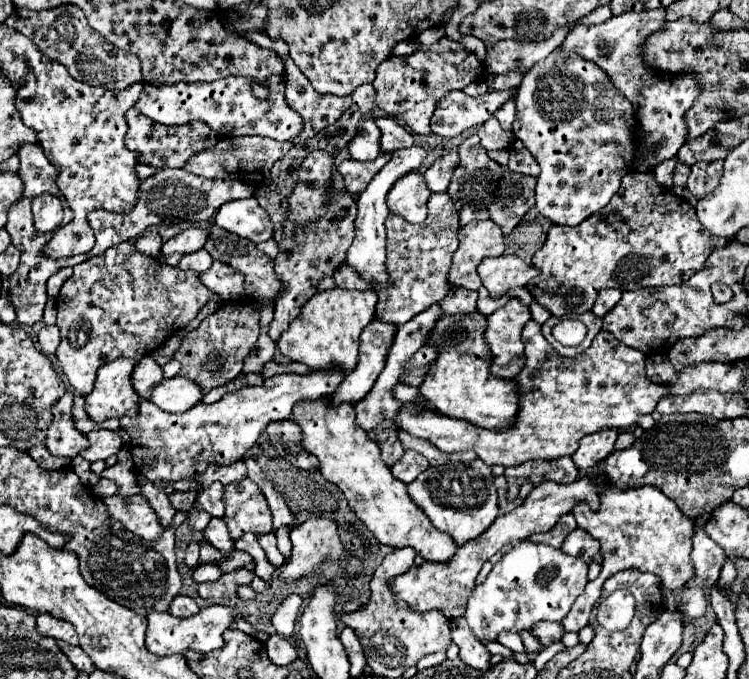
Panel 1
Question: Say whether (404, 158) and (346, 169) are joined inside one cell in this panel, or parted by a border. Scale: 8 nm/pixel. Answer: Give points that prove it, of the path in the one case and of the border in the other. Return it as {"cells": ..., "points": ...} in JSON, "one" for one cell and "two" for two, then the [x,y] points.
{"cells":"two","points":[[356,198],[359,198],[359,195],[365,191],[367,185],[375,178],[375,175],[392,159],[394,152]]}

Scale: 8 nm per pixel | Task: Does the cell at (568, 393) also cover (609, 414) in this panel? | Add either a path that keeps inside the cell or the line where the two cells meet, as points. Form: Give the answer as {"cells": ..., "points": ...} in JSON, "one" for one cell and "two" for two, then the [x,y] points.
{"cells":"one","points":[[577,400],[583,409]]}

